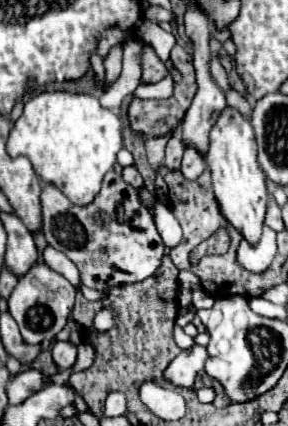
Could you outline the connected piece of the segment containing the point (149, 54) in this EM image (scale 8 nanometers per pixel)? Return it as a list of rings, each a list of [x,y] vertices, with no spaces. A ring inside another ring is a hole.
[[[145,43],[141,51],[141,83],[157,83],[165,75],[169,75],[165,63],[157,57],[155,49]]]

